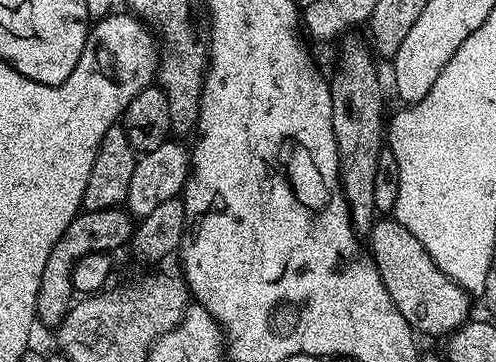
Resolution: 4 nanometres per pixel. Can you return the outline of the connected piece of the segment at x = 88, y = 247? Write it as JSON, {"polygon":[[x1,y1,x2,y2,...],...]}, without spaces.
{"polygon":[[125,207,109,208,108,210,82,210,74,221,64,230,60,242,52,246,48,254,48,262,44,266,44,278,40,278,40,294,36,298,36,320,50,330,57,329,62,320,70,313,72,301,76,293,72,286,72,270,84,254,97,252,117,253,117,248,122,248,131,243,136,225,135,217,131,216]]}

